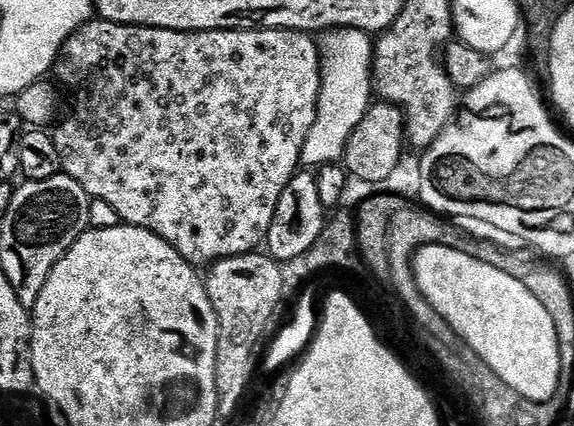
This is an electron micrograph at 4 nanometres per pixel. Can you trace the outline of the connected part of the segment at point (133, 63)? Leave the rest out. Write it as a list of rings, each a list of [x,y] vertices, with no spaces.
[[[91,20],[62,45],[52,74],[74,89],[74,111],[52,130],[62,173],[76,180],[90,198],[112,204],[125,225],[139,226],[160,236],[195,268],[209,267],[222,258],[253,254],[265,243],[272,216],[276,216],[276,204],[280,204],[284,188],[299,173],[298,161],[306,141],[311,141],[312,124],[318,111],[322,59],[319,43],[311,35],[301,30],[165,30]]]

